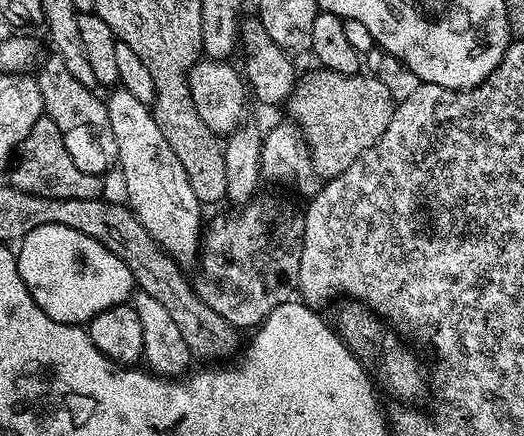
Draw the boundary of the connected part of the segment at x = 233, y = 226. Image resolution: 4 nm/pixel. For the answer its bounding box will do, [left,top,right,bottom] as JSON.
[192,193,305,331]

